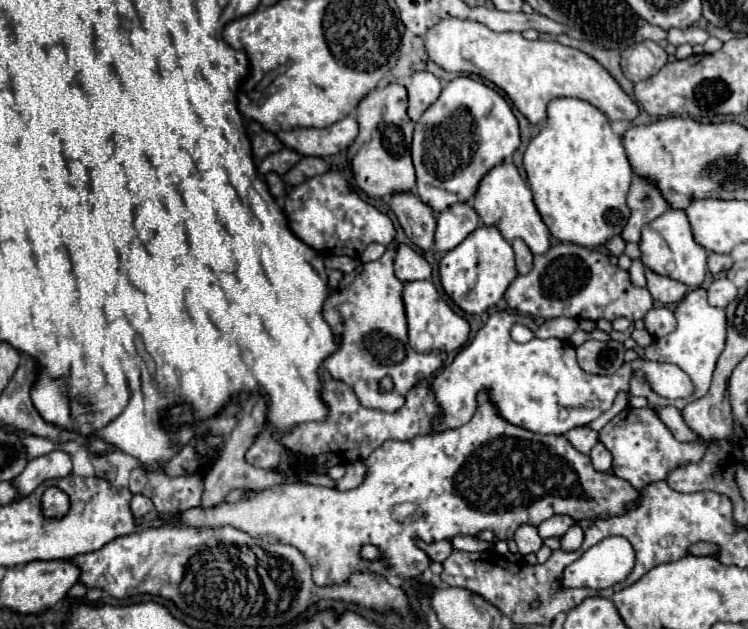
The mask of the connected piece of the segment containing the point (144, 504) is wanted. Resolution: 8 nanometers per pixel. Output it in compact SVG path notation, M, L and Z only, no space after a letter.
M134 496L130 508L132 508L132 514L134 514L136 524L140 524L140 520L142 520L146 514L152 512L152 500L148 500L146 496Z

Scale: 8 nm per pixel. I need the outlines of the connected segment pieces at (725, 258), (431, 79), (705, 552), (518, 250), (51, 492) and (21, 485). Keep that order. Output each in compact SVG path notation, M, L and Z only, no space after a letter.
M716 252L708 254L708 270L714 276L722 276L730 266L732 266L732 258L728 254L716 254Z
M414 72L408 80L408 116L412 122L416 122L422 112L436 102L436 98L442 92L440 80L430 72Z
M698 542L698 544L692 544L688 548L688 554L694 554L694 556L718 556L718 546L710 544L710 542Z
M514 240L512 248L514 248L514 256L516 256L518 274L528 274L532 270L532 258L534 258L532 252L528 250L528 246L522 240Z
M52 486L42 494L44 518L62 518L68 514L68 508L70 508L70 500L68 500L68 494L64 490Z
M50 452L44 456L38 456L36 460L30 460L26 464L26 468L12 478L12 486L18 492L18 500L30 496L44 480L50 478L60 478L60 476L68 476L72 474L72 464L70 464L70 456L66 452Z

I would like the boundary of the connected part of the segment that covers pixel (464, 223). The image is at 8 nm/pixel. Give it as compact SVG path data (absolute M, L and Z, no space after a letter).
M468 202L452 204L452 208L446 208L444 212L438 214L436 250L448 252L456 248L478 226L480 226L480 218Z

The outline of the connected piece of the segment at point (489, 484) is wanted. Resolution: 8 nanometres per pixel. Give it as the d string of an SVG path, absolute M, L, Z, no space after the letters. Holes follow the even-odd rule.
M480 390L478 392L478 408L472 416L472 420L456 430L448 430L448 432L442 432L442 434L426 434L426 436L416 436L408 442L398 442L398 440L386 440L382 442L376 450L372 450L372 454L364 460L364 466L366 466L366 476L362 480L362 484L350 492L338 492L334 488L322 488L322 486L304 486L304 484L284 484L284 486L274 486L274 488L266 488L262 492L258 492L254 498L246 498L246 500L240 500L236 504L228 504L228 502L222 502L214 508L192 508L192 512L184 512L182 516L182 522L186 526L194 526L194 528L202 528L202 526L234 526L238 530L244 530L248 532L250 536L260 536L262 540L268 540L268 542L282 542L282 544L292 544L294 548L298 548L302 552L302 556L306 558L306 562L312 566L312 578L314 578L314 584L316 586L332 586L332 584L344 584L356 570L362 570L362 572L370 572L370 574L380 574L384 578L390 578L390 576L398 576L398 578L418 578L424 574L424 570L428 568L428 556L424 552L420 552L420 548L416 546L416 540L422 540L426 544L430 542L438 542L438 540L452 540L454 536L476 536L480 534L482 530L492 530L494 536L498 540L512 540L514 532L518 526L522 524L532 524L532 526L538 526L542 524L544 520L548 520L550 516L554 514L564 514L564 516L570 516L574 518L576 522L582 522L582 520L598 520L598 518L610 518L610 516L622 516L622 514L628 514L632 508L636 508L636 502L640 498L640 490L636 490L630 482L610 474L610 472L596 472L592 468L592 462L586 454L582 452L576 452L576 448L572 448L572 444L566 440L566 436L544 436L544 434L536 434L536 432L530 432L530 430L524 430L520 426L514 426L510 422L506 422L498 408L492 404L490 396L486 390ZM400 504L416 504L418 506L418 514L410 514L410 516L402 516L398 514L398 506ZM362 544L376 544L384 550L384 562L358 562L358 548Z

